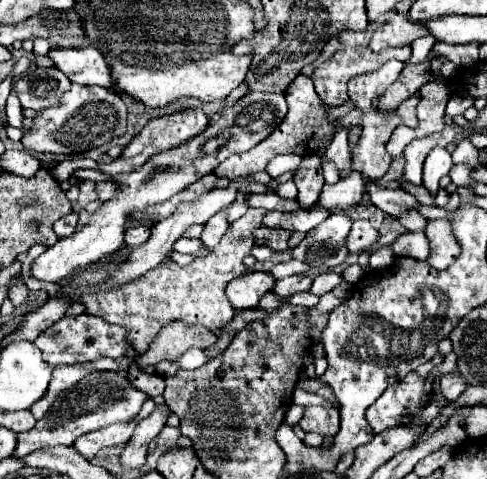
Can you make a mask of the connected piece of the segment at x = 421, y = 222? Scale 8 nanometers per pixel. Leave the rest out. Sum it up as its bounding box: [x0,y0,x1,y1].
[400,210,428,232]

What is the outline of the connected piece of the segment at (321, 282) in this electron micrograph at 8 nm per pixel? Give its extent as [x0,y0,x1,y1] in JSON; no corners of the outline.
[308,272,342,296]

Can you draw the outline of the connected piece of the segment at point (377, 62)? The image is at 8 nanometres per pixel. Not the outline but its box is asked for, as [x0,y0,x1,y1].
[312,46,412,106]

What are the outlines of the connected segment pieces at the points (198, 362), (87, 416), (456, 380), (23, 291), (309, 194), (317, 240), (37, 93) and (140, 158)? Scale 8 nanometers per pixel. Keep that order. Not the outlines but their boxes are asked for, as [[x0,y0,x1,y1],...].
[[176,348,210,370],[14,372,148,458],[440,374,466,400],[10,286,28,308],[294,168,324,208],[292,214,352,272],[14,68,70,108],[92,110,208,174]]

